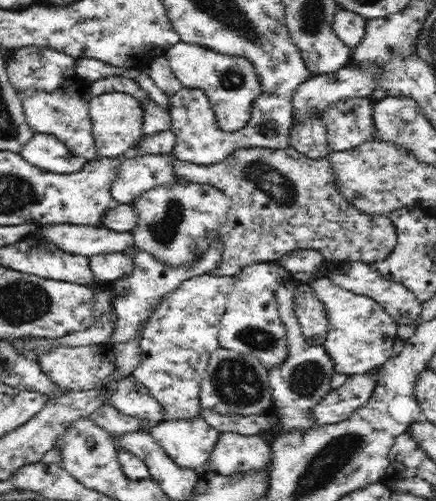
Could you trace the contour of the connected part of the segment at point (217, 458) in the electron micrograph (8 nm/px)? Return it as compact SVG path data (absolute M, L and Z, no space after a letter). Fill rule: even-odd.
M222 431L215 442L214 450L203 464L202 471L220 474L259 469L270 462L271 445L262 435L247 435Z

